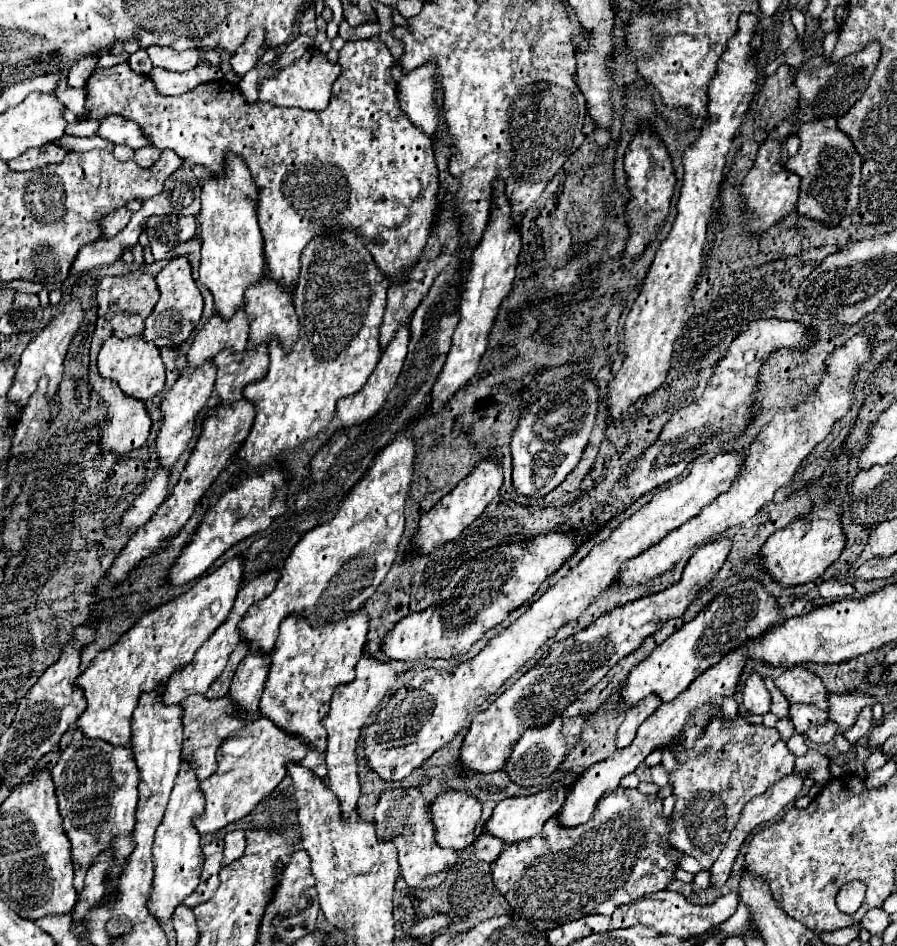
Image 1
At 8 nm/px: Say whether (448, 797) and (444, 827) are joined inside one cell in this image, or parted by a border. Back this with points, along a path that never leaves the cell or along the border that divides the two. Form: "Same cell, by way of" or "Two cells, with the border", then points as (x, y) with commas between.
Same cell, by way of (450, 819)

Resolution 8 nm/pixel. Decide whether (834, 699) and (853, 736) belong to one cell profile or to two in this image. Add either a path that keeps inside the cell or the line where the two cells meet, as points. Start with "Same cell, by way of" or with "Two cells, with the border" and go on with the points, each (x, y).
Two cells, with the border (845, 735), (848, 731), (851, 731), (851, 728), (855, 725), (855, 722), (857, 721), (857, 718), (859, 717), (861, 710), (865, 706), (872, 706)

